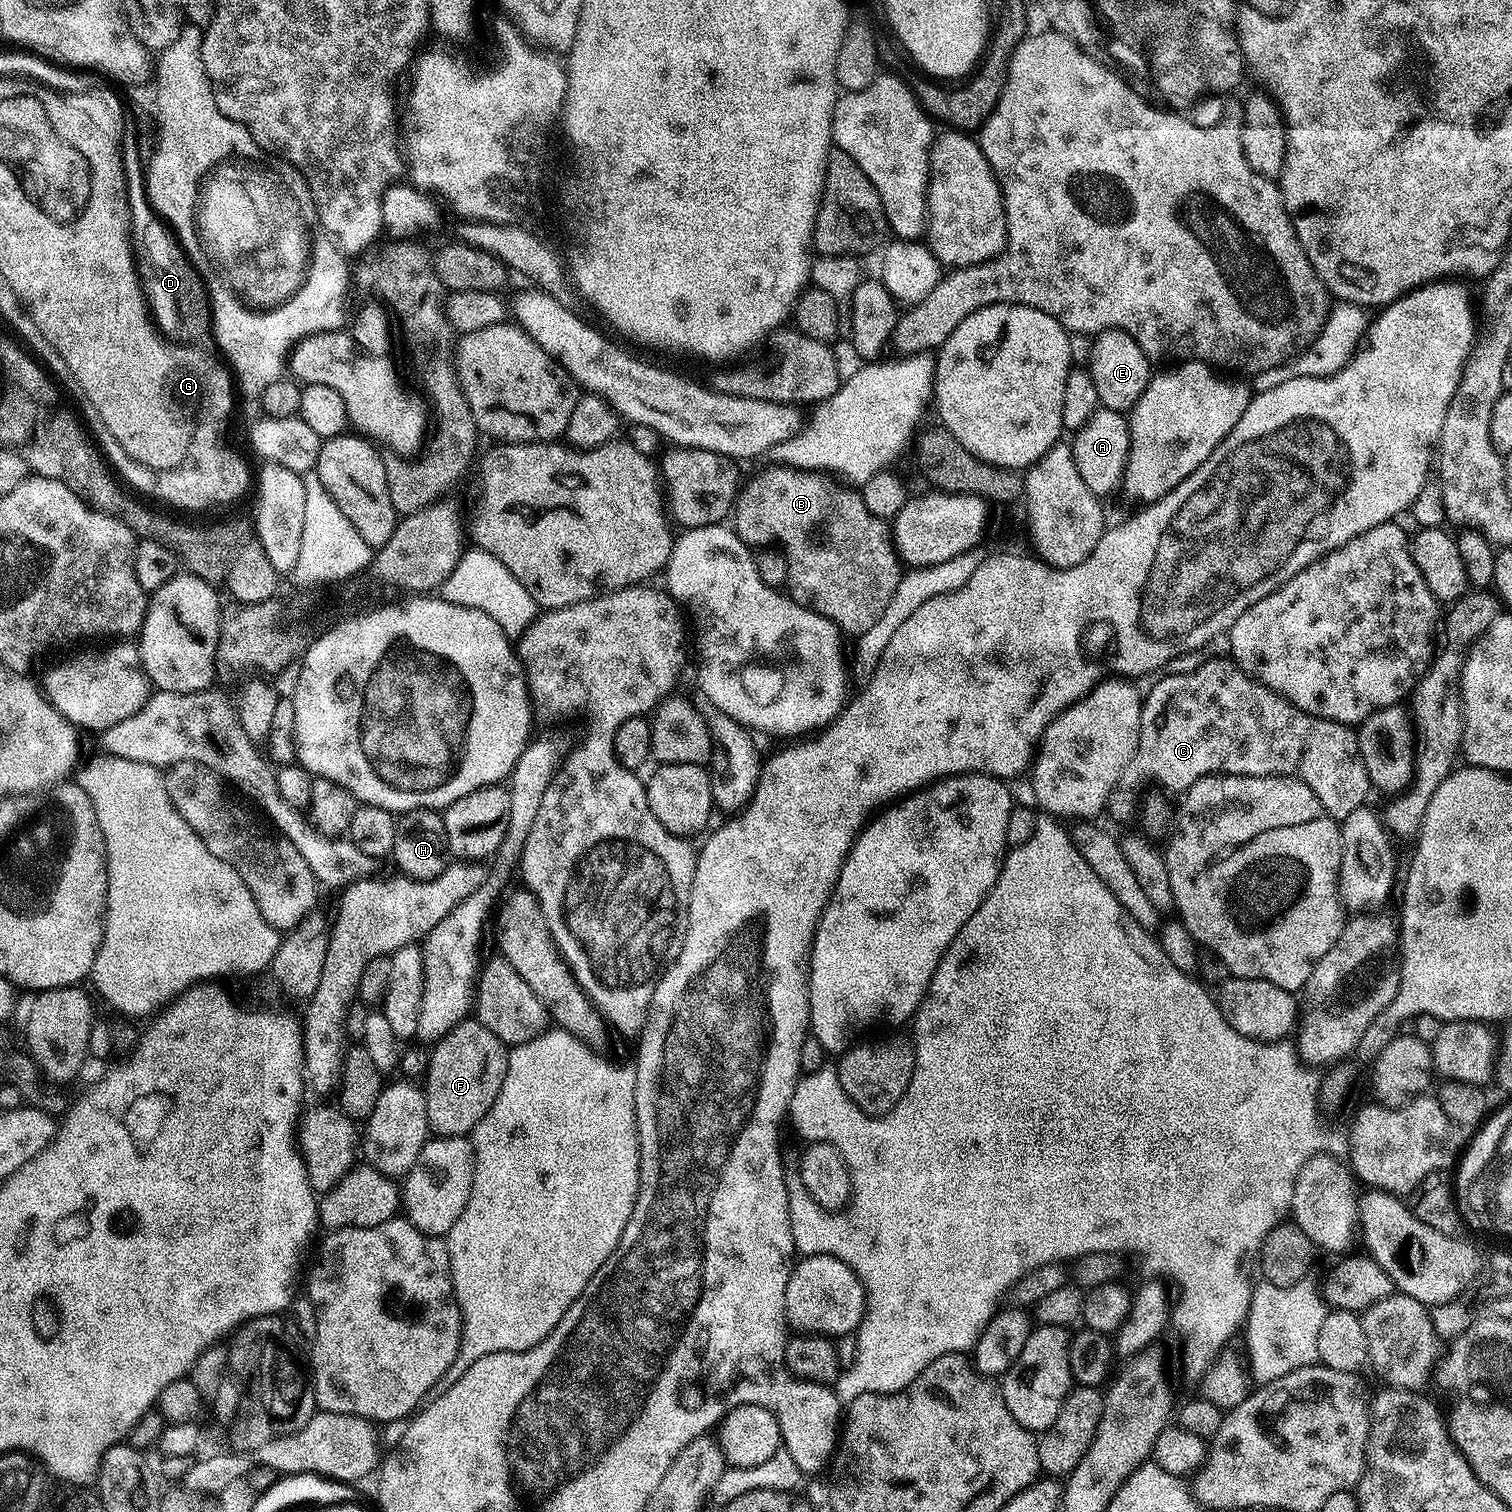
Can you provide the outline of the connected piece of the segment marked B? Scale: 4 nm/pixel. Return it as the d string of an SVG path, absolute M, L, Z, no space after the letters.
M771 467L739 489L734 505L734 531L740 536L741 545L753 544L753 549L760 550L775 545L775 540L784 540L782 551L788 563L787 595L811 612L833 620L841 633L859 638L878 622L878 618L882 618L882 614L886 614L886 606L890 606L890 598L894 598L894 590L898 590L902 575L902 561L892 544L889 525L866 510L866 502L855 487L835 484L832 481L835 479L823 472Z

